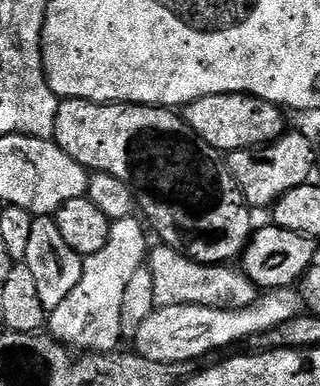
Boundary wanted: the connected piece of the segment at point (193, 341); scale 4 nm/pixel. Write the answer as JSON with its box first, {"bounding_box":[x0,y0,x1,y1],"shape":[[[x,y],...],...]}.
{"bounding_box":[132,288,304,363],"shape":[[[297,288],[272,289],[263,292],[253,305],[243,309],[213,309],[212,307],[200,307],[199,305],[163,305],[155,308],[144,323],[140,323],[140,331],[132,339],[133,348],[144,359],[152,359],[156,363],[180,363],[181,361],[197,362],[198,357],[206,357],[225,345],[232,345],[236,341],[247,342],[257,333],[270,331],[280,325],[288,323],[288,319],[296,319],[304,312],[302,294]]]}

